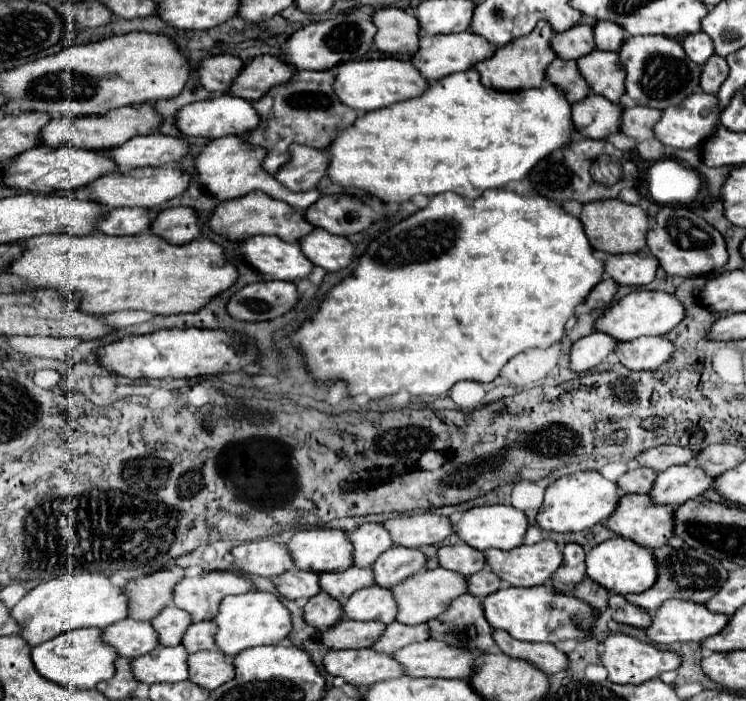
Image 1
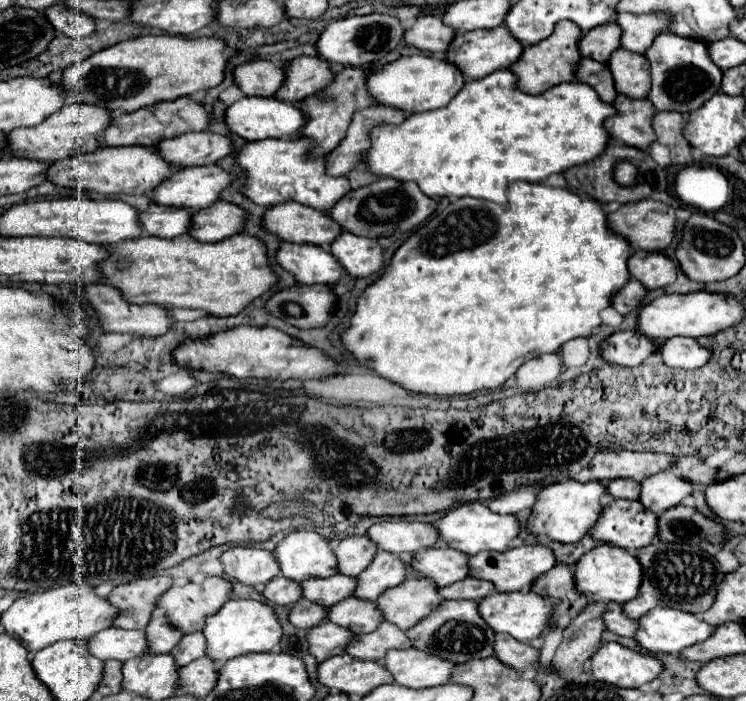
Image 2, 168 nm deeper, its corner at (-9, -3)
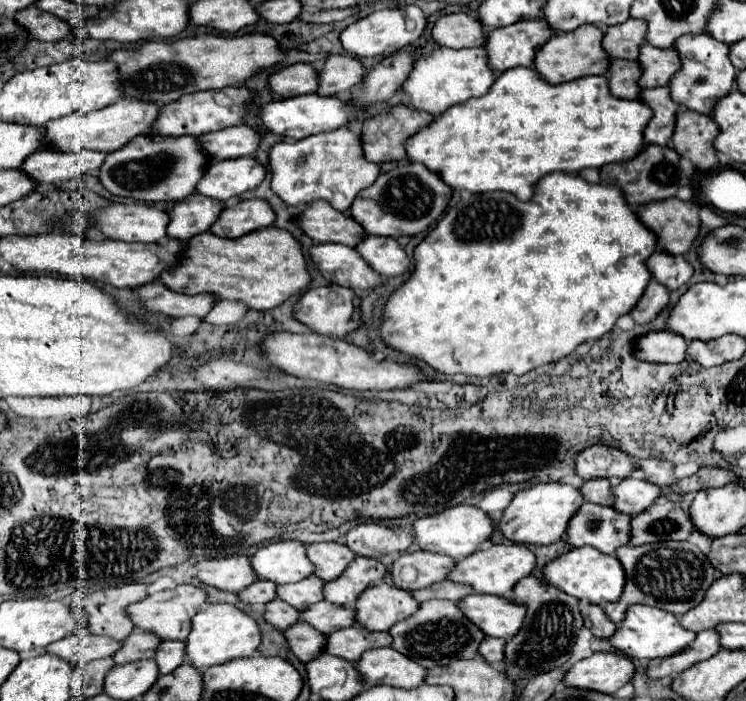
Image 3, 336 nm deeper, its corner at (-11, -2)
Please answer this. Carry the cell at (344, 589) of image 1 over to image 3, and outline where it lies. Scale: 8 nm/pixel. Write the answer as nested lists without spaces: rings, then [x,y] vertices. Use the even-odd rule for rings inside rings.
[[[311,575],[291,585],[279,585],[277,595],[279,599],[297,607],[299,611],[305,611],[309,605],[323,601],[323,587],[325,587],[325,581],[319,579],[317,575]]]

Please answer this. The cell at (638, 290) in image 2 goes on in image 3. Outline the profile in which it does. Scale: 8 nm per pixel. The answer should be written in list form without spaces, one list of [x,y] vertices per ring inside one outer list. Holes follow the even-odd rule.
[[[651,279],[651,283],[647,285],[639,299],[639,305],[635,305],[629,315],[635,319],[635,323],[649,323],[663,307],[667,307],[667,301],[669,291],[655,279]]]

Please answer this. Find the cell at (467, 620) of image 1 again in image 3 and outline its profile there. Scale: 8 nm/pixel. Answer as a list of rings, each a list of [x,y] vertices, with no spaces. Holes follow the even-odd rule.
[[[429,599],[421,603],[417,613],[401,623],[395,623],[389,633],[393,635],[393,649],[417,661],[425,669],[447,665],[455,659],[473,659],[479,655],[479,643],[483,641],[483,631],[479,631],[479,627],[475,627],[463,611],[459,611],[459,605],[443,599]]]

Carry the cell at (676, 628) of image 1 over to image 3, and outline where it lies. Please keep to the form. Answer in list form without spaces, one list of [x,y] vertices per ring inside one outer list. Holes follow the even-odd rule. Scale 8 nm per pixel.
[[[633,605],[627,609],[625,619],[619,623],[615,635],[611,637],[611,645],[625,653],[631,659],[657,659],[657,657],[669,657],[673,653],[679,653],[683,647],[689,647],[695,641],[695,631],[687,631],[679,619],[663,609],[647,607],[647,605]]]

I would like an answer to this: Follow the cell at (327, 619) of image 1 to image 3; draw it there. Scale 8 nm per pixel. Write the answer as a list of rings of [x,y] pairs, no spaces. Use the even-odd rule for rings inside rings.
[[[275,599],[271,603],[267,603],[267,611],[265,611],[265,619],[275,625],[277,629],[287,629],[291,627],[291,623],[299,621],[299,611],[295,611],[295,607],[291,607],[289,603],[283,603],[281,599]]]

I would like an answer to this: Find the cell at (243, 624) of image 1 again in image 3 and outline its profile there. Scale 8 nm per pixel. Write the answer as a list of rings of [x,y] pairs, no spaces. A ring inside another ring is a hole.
[[[205,603],[197,615],[193,617],[193,629],[187,637],[187,661],[195,665],[197,669],[201,667],[211,667],[211,665],[221,665],[225,661],[237,659],[237,657],[251,657],[257,647],[261,645],[261,631],[259,625],[251,615],[241,611],[235,605],[225,605],[225,603]]]

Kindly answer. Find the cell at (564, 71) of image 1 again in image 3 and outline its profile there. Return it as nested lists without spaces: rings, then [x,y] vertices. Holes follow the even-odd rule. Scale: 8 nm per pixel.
[[[611,59],[609,61],[609,91],[619,99],[637,99],[639,87],[637,79],[641,77],[641,67],[637,61]]]

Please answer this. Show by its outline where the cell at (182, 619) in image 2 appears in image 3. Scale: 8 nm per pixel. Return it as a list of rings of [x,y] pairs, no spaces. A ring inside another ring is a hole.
[[[177,585],[173,589],[153,593],[139,603],[133,603],[129,607],[129,617],[137,629],[151,631],[151,633],[159,635],[161,639],[185,641],[189,631],[191,631],[191,619],[203,603],[207,603],[207,591],[203,587],[199,587],[199,585]]]

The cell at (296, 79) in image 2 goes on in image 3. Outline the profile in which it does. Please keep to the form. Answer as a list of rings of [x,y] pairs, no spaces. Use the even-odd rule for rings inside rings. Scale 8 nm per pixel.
[[[329,55],[325,59],[325,65],[317,69],[317,79],[319,79],[317,93],[323,97],[347,93],[363,79],[363,75],[365,75],[363,65],[355,57]]]

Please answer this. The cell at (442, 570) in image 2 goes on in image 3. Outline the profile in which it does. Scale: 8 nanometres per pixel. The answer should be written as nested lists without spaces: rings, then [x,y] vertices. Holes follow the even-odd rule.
[[[413,551],[403,553],[391,569],[393,583],[407,591],[417,591],[447,579],[455,567],[455,559],[431,551]]]

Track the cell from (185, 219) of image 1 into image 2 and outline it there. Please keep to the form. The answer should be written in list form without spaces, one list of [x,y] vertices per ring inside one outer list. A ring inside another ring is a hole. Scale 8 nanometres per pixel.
[[[219,200],[213,208],[199,210],[193,214],[193,228],[189,234],[199,242],[219,242],[245,228],[247,212],[235,204]]]

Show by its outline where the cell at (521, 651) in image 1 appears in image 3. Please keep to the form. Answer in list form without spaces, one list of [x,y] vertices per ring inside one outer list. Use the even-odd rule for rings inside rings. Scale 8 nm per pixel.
[[[485,637],[479,645],[479,653],[489,663],[499,663],[499,661],[503,661],[503,647],[505,647],[505,639]]]

